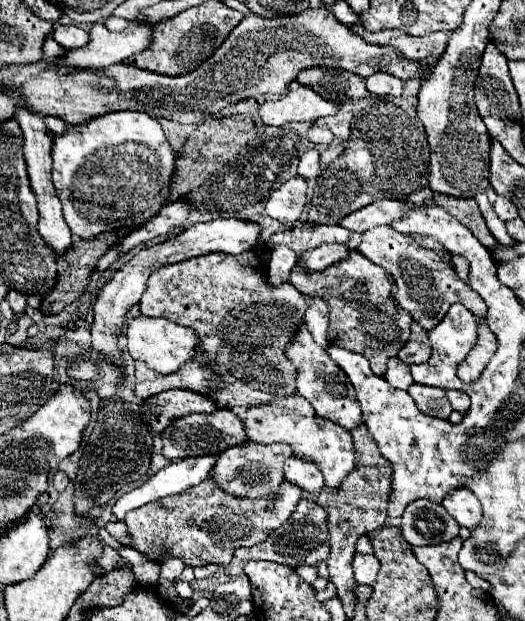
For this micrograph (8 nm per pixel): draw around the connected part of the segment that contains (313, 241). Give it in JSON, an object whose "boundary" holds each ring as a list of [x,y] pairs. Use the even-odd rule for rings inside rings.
{"boundary":[[[296,225],[292,229],[286,231],[278,231],[270,237],[268,247],[274,245],[290,245],[292,251],[296,251],[298,255],[302,255],[302,251],[306,249],[314,249],[322,243],[346,243],[348,237],[352,233],[340,225],[328,227],[328,225],[320,225],[320,227],[310,227],[308,225]]]}

